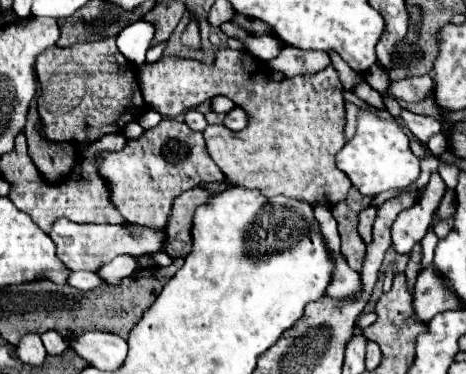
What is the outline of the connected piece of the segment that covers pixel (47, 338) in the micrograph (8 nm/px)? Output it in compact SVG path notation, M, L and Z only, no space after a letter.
M49 330L40 337L48 355L58 356L69 347L69 341L54 330Z

